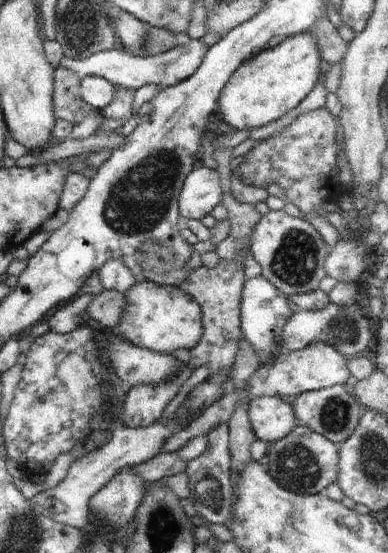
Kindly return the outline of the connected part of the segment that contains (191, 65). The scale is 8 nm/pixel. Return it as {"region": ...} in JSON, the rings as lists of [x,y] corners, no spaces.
{"region":[[[199,39],[190,40],[188,44],[178,44],[172,49],[155,56],[135,56],[130,51],[118,46],[111,50],[92,54],[89,58],[83,60],[73,60],[64,56],[58,67],[72,70],[80,78],[100,76],[107,79],[116,91],[130,90],[135,92],[146,85],[154,84],[165,88],[188,79],[188,76],[191,76],[202,65],[208,48],[202,39]]]}

